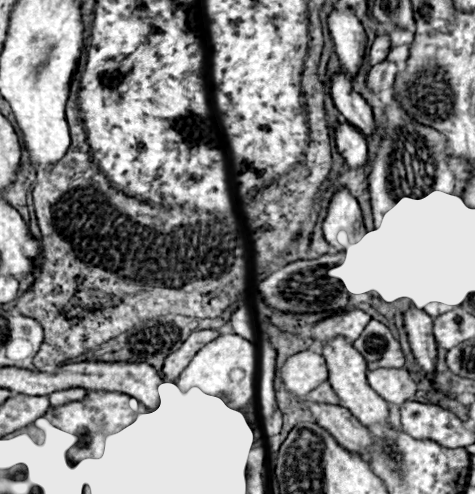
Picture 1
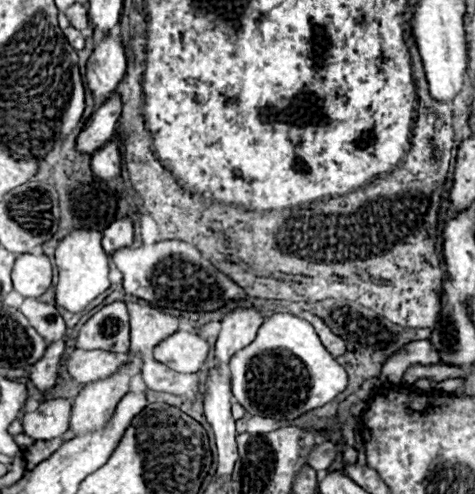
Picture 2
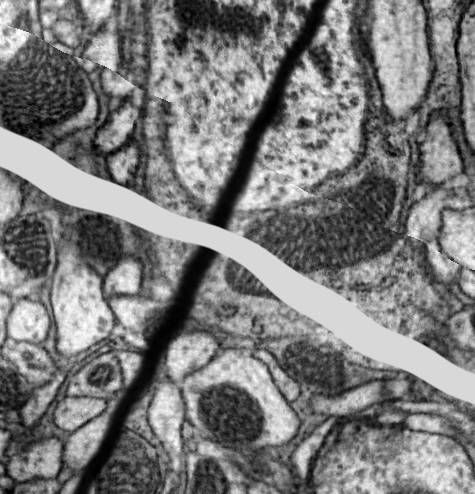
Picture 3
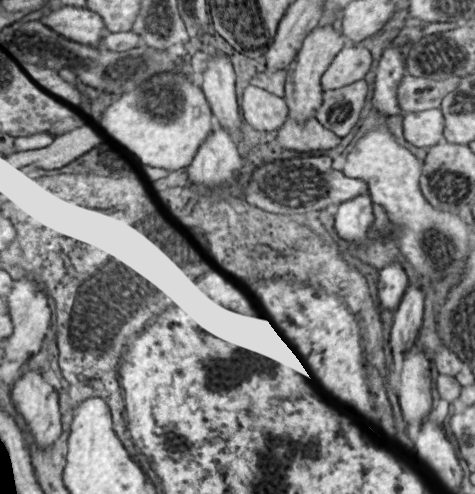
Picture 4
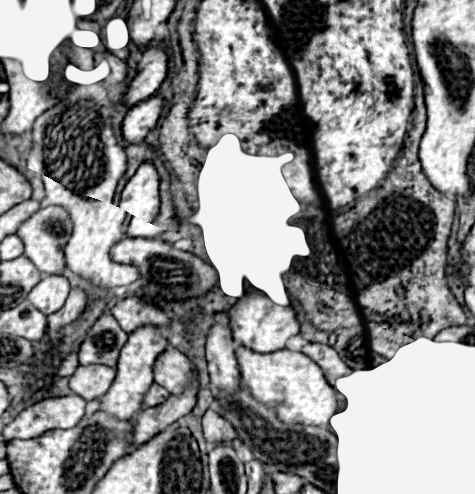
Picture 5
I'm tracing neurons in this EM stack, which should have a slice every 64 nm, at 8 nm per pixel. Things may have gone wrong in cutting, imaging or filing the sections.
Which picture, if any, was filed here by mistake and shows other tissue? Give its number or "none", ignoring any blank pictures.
none

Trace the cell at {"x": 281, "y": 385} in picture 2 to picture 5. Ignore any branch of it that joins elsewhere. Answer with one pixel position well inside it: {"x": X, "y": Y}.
{"x": 287, "y": 381}

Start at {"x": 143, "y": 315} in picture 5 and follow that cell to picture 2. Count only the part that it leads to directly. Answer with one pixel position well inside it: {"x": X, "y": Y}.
{"x": 147, "y": 326}

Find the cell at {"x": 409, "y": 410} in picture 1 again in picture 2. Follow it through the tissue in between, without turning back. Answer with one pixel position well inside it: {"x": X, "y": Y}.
{"x": 51, "y": 420}

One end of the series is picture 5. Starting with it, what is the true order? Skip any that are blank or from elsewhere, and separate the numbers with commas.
5, 1, 4, 3, 2

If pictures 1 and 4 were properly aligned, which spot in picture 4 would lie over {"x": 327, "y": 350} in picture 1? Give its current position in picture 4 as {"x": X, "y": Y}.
{"x": 294, "y": 124}

